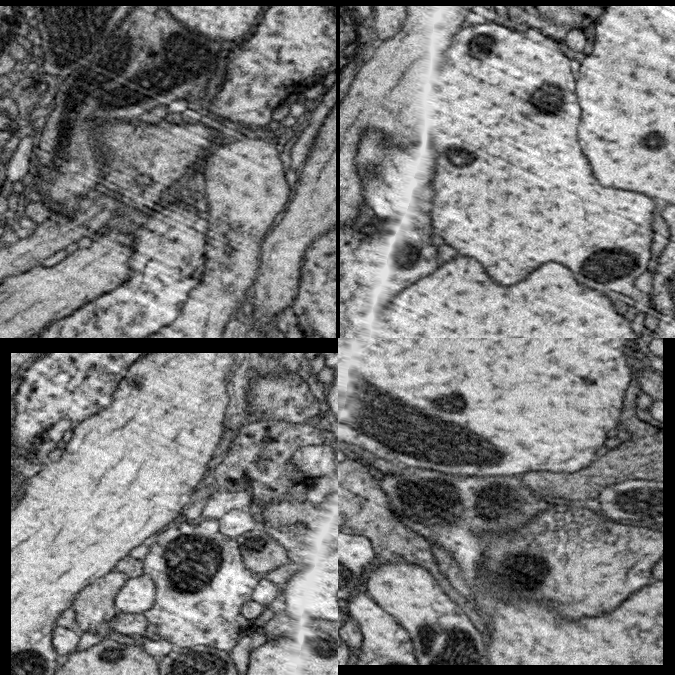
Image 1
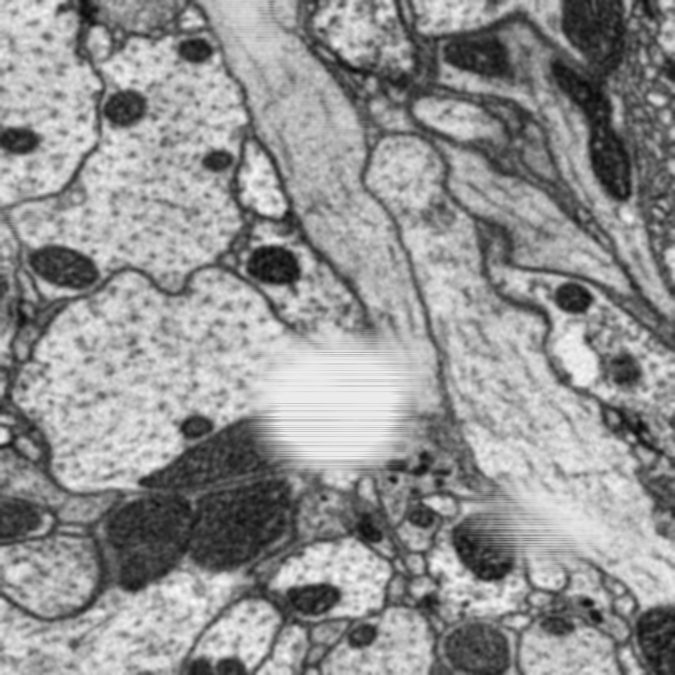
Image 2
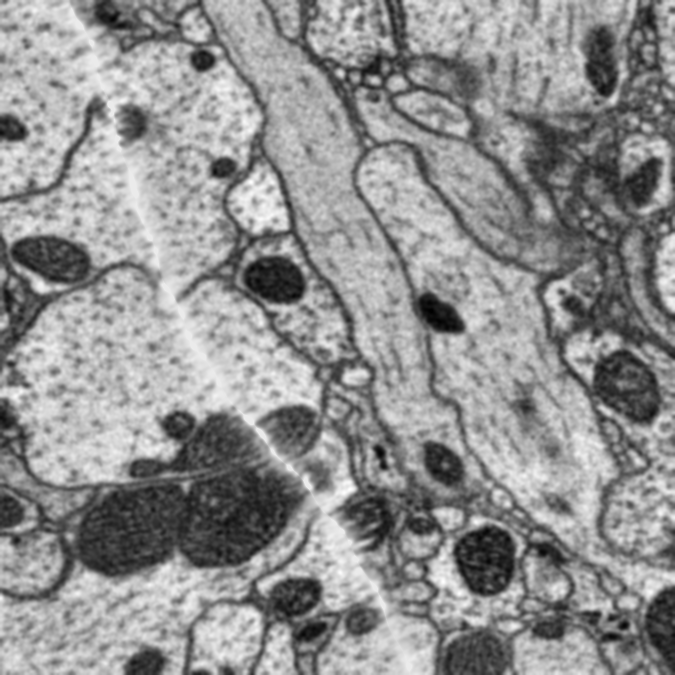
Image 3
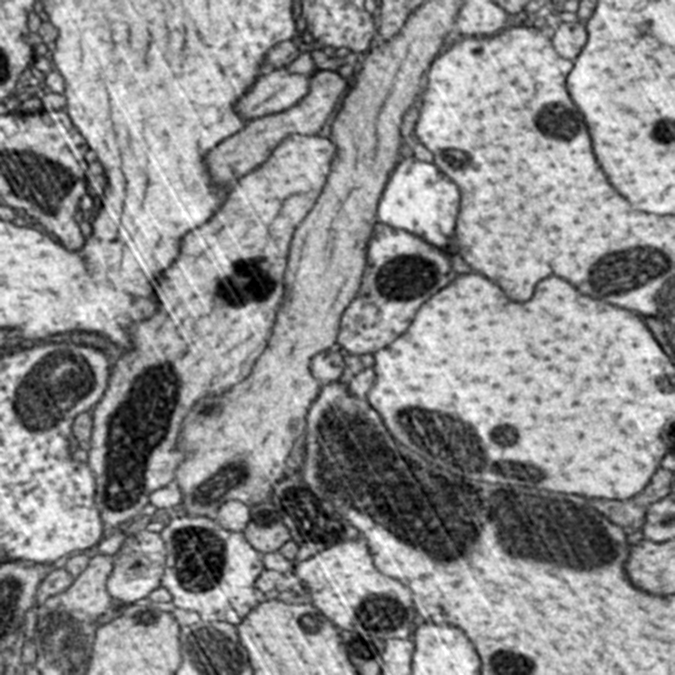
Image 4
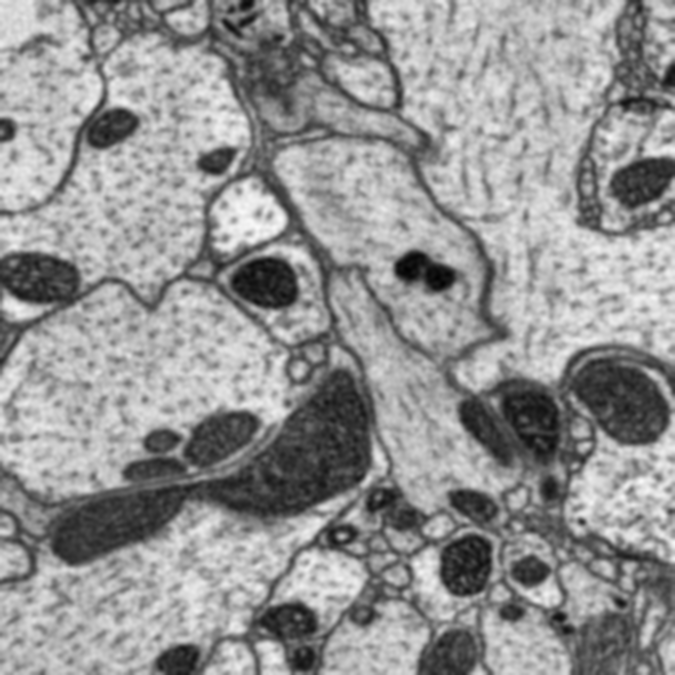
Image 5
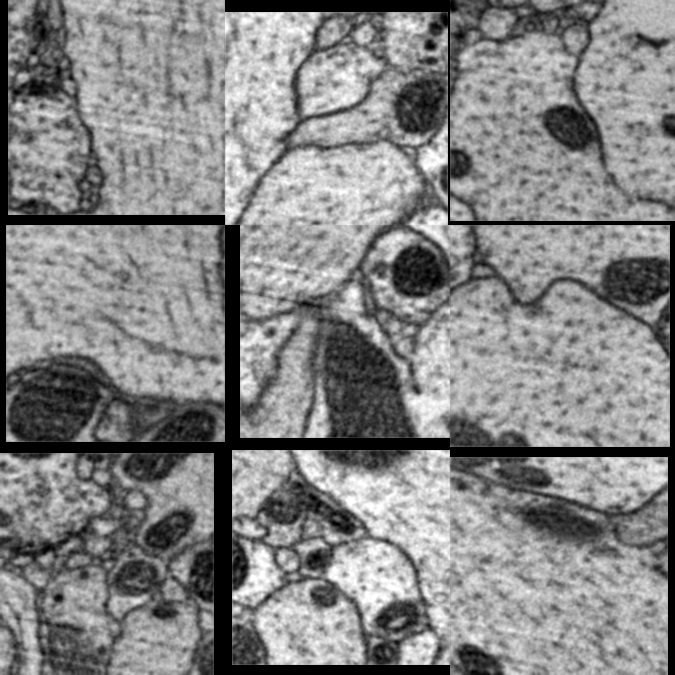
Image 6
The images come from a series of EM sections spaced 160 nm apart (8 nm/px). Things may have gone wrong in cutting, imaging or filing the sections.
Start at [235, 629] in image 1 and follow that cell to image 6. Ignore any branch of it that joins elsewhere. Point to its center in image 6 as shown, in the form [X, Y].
[238, 569]

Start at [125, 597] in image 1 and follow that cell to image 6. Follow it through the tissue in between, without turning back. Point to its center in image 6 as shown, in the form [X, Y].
[132, 581]

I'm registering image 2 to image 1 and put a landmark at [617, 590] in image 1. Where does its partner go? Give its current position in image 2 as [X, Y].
[47, 609]

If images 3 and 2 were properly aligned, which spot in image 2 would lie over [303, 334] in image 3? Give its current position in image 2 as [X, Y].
[299, 326]

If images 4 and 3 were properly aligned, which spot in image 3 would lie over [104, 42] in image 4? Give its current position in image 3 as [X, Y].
[574, 50]

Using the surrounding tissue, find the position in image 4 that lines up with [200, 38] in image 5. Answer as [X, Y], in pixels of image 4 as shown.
[474, 38]

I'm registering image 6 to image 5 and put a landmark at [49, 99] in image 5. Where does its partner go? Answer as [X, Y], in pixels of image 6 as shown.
[625, 95]

